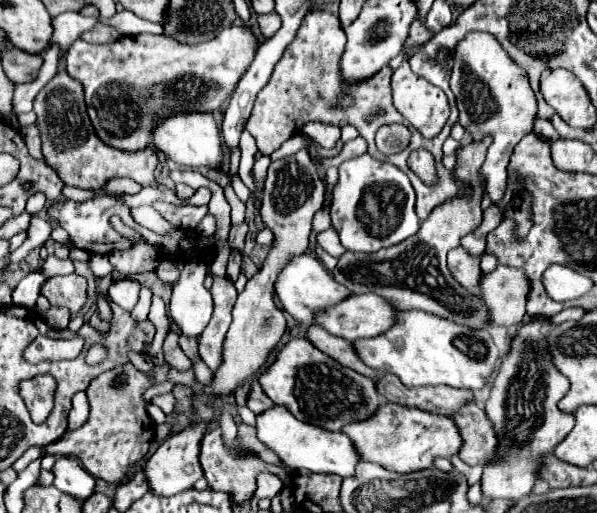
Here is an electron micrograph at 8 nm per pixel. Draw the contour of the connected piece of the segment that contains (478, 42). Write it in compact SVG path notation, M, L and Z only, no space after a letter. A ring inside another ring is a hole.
M469 32L463 40L457 42L453 60L455 64L451 70L449 84L457 98L459 124L473 138L481 138L485 134L493 136L481 172L487 180L489 198L495 204L499 204L501 192L505 192L505 184L501 182L505 182L507 178L507 166L513 148L525 134L533 130L533 120L537 112L535 92L529 86L527 72L509 58L509 54L501 48L497 38L489 32ZM493 176L503 176L503 178L493 178Z

